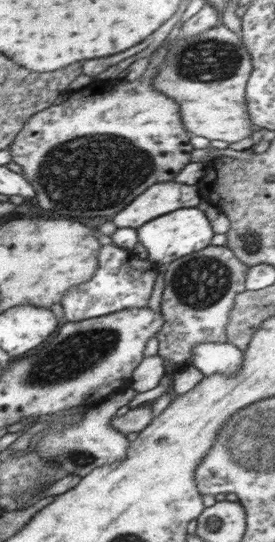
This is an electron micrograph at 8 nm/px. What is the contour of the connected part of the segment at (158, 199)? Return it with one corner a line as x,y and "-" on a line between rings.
174,181
158,182
153,184
129,203
128,207
121,208
116,215
112,215
112,224
116,228
137,229
145,222
163,214
178,210
180,208
197,207
201,203
201,197
195,185
185,185

